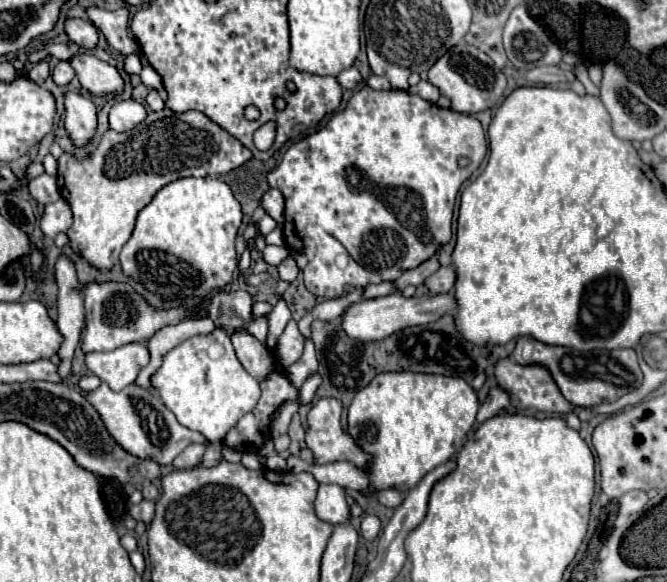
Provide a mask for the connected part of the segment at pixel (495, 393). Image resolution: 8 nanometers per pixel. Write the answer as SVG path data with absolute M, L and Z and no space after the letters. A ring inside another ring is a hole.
M493 387L485 399L485 403L479 407L479 413L477 413L477 425L481 425L483 421L499 415L499 413L505 413L507 409L511 407L511 399L509 395L499 389L499 387Z

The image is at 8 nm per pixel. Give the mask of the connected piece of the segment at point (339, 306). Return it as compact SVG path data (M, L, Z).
M355 289L355 291L351 291L351 293L345 295L345 297L330 299L319 303L319 305L309 313L309 317L311 317L311 319L331 321L340 317L351 303L357 303L357 301L361 301L361 299L363 299L363 289Z

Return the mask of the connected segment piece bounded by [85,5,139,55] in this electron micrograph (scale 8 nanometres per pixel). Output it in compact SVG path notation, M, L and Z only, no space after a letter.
M123 5L117 11L87 7L85 13L91 19L91 23L105 33L107 43L111 47L115 47L121 55L131 55L131 53L139 55L139 45L135 43L135 39L131 39L127 35L127 25L129 25L129 7L127 5Z

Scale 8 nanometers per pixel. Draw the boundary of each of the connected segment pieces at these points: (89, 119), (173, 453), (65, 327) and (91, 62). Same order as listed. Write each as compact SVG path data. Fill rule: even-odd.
M65 93L65 129L77 145L85 145L97 127L97 109L81 93Z
M101 383L97 389L89 391L87 401L91 401L91 405L95 407L95 411L99 413L103 425L107 427L107 431L111 433L111 437L131 455L139 457L139 459L151 459L159 465L169 465L187 445L191 443L205 443L207 439L201 433L195 433L187 427L183 427L175 415L163 405L163 401L157 395L151 395L147 389L133 385L127 385L123 391L115 393L109 389L107 383ZM133 399L145 399L145 403L149 405L149 411L145 417L139 415L139 411L133 405Z
M63 255L57 261L57 285L59 285L59 299L57 299L57 309L59 309L59 333L63 335L63 343L57 351L59 355L59 365L57 373L65 377L71 373L71 357L75 347L79 345L79 333L85 323L85 309L83 309L83 297L77 293L79 281L75 277L75 265Z
M79 53L79 55L71 57L69 63L75 69L81 87L93 95L121 93L121 89L125 85L119 69L103 63L101 59L93 57L91 53Z

